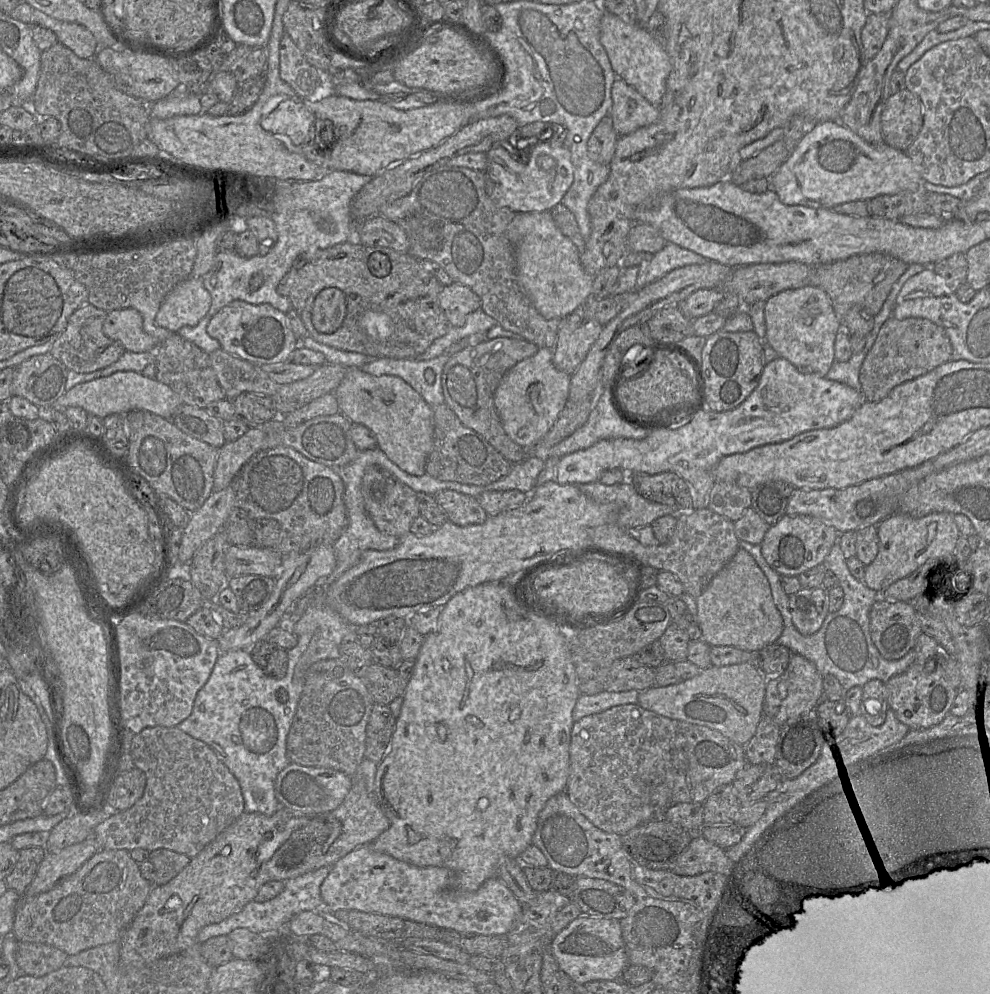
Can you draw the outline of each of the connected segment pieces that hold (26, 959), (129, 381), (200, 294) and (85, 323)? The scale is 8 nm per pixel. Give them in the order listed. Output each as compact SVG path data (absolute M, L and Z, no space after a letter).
M18 942L16 962L25 975L44 976L60 969L68 954L51 945L33 942Z
M117 371L108 376L75 385L59 397L51 407L57 410L80 407L88 415L95 415L102 419L112 414L125 415L131 411L145 410L170 420L182 403L175 391L155 378L148 378L135 371Z
M188 277L163 300L157 312L156 324L171 332L196 325L208 312L211 295L201 277Z
M90 303L76 309L69 317L65 330L54 341L50 354L68 370L78 373L93 372L116 362L126 350L120 343L104 334L103 323L107 313Z

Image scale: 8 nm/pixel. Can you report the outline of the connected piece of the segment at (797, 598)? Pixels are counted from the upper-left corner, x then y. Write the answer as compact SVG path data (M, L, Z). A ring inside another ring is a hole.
M821 587L801 588L789 595L789 610L797 630L812 635L822 626L828 615L828 591Z

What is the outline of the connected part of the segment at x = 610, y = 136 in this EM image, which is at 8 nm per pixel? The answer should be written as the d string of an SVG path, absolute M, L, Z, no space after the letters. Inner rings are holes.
M605 116L588 140L587 148L591 158L601 164L610 165L618 139L612 118Z

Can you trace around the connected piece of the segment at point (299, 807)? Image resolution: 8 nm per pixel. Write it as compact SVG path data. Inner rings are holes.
M290 762L277 775L274 789L282 807L296 814L316 816L338 808L348 795L353 784L353 777L341 771L326 767L303 766Z

